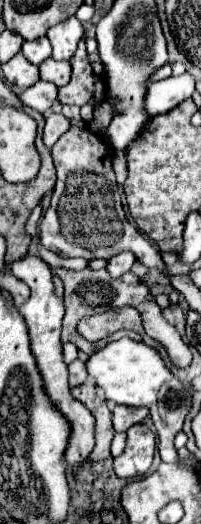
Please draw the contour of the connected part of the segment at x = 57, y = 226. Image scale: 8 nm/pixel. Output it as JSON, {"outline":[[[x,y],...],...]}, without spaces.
{"outline":[[[72,126],[54,146],[54,166],[58,176],[66,176],[68,190],[58,190],[58,182],[54,186],[50,208],[40,222],[40,244],[44,248],[64,254],[66,258],[82,256],[88,260],[112,258],[130,250],[144,266],[156,270],[166,268],[160,258],[160,250],[124,216],[112,170],[112,150],[100,134]]]}

